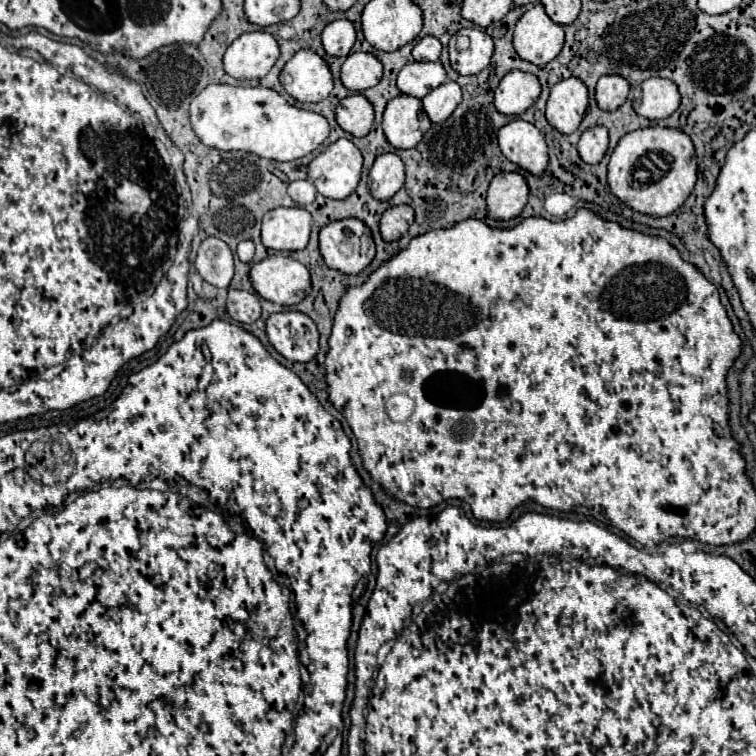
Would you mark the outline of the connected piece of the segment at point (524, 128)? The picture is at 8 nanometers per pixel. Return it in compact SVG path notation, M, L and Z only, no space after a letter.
M514 120L498 132L502 154L522 170L542 176L548 168L548 146L542 132L524 120Z

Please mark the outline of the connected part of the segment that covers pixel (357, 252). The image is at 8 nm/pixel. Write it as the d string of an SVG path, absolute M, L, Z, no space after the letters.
M358 218L326 224L320 230L320 254L328 268L342 274L360 274L376 254L370 228Z

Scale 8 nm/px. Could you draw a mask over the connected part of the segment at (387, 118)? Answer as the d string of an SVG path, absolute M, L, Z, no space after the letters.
M400 94L398 98L390 100L382 120L382 128L390 146L396 150L414 148L430 128L430 122L422 122L422 118L424 110L418 98Z

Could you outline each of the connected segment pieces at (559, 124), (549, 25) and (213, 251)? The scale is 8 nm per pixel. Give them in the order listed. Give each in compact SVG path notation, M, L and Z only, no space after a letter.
M566 78L550 90L546 104L546 120L562 134L572 134L588 108L588 90L578 78Z
M542 4L528 10L516 24L514 50L522 60L542 66L552 62L564 46L564 28L554 24Z
M206 238L200 244L194 266L204 281L219 288L228 287L234 276L234 256L218 238Z

